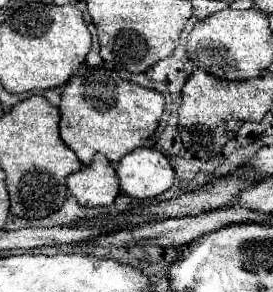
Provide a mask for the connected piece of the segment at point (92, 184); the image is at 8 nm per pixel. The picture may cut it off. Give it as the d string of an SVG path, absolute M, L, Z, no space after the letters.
M94 155L92 165L68 175L68 191L84 207L112 205L120 193L118 175L104 155Z

